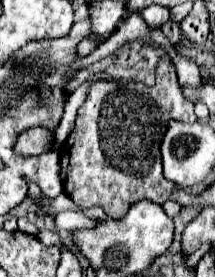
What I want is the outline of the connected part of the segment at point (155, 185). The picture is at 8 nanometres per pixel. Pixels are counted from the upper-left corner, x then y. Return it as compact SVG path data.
M163 56L155 68L157 82L155 86L145 86L139 82L95 82L87 90L87 98L83 106L77 110L75 128L69 134L67 142L61 148L61 180L65 186L65 192L75 200L81 208L101 206L105 208L107 216L113 220L119 220L127 214L127 210L133 206L133 202L139 200L151 200L155 204L163 204L165 200L175 200L185 208L193 208L197 198L175 184L167 182L161 174L161 158L159 158L159 142L163 138L163 130L167 128L167 122L171 118L191 122L189 118L197 118L193 114L193 104L187 102L181 94L175 66L169 56Z

